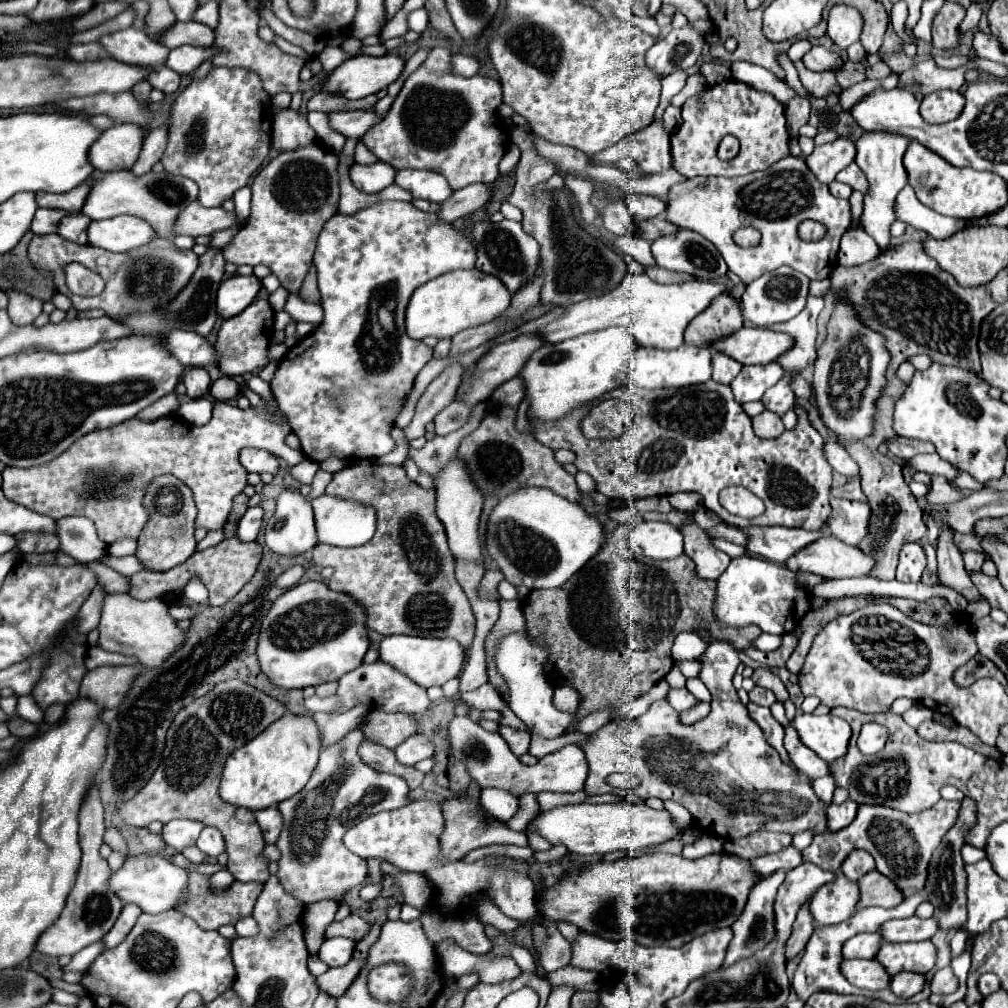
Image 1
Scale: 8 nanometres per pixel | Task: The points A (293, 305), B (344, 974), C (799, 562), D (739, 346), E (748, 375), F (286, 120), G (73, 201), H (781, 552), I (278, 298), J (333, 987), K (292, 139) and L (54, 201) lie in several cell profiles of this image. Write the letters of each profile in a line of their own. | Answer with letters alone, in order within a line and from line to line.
A
B J
C
D
E
F K
G L
H
I

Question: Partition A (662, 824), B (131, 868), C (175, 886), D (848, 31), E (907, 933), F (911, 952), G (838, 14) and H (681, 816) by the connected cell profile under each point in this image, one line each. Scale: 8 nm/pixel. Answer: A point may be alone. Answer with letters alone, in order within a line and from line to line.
A
B C
D G
E
F
H

